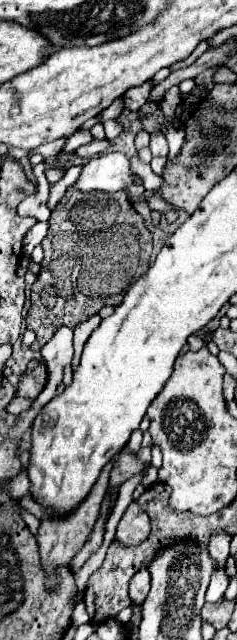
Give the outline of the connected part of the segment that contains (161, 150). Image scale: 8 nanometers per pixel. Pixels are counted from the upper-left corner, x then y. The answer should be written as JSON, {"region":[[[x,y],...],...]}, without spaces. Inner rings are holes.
{"region":[[[158,131],[151,134],[151,141],[149,148],[154,157],[167,158],[168,155],[168,143],[162,132]]]}

